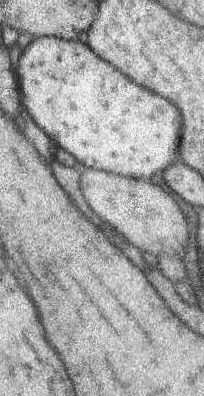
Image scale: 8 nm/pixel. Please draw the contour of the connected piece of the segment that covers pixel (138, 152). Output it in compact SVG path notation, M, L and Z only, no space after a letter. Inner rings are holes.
M36 37L30 42L21 54L21 60L17 64L17 76L19 76L19 88L21 88L21 102L25 106L25 110L29 112L29 116L37 122L37 126L41 126L41 130L50 138L52 146L61 147L65 152L72 154L81 164L86 167L97 169L100 171L110 172L115 175L123 175L136 179L148 179L155 174L161 172L173 163L183 163L178 153L181 128L181 114L179 110L165 98L139 88L137 84L133 84L127 76L123 76L117 68L113 68L109 62L105 62L103 58L99 58L90 46L85 46L81 41L69 42L67 39L57 37Z

